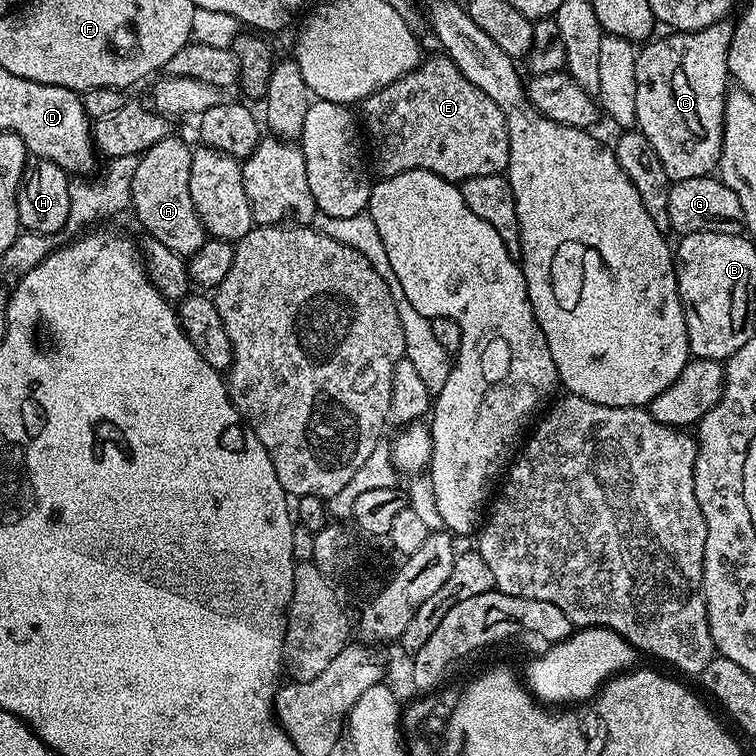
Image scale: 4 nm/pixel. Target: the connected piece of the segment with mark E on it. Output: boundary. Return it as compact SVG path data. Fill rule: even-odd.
M437 54L421 59L413 72L390 82L362 102L362 132L370 160L376 163L381 177L402 174L406 170L430 170L442 178L459 182L466 178L478 178L486 174L501 175L508 166L508 131L502 110L454 62L449 56Z

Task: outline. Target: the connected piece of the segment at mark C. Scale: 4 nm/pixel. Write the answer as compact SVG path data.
M725 18L697 32L673 31L668 34L672 36L645 43L636 53L636 128L647 138L650 146L654 146L658 158L662 158L669 181L698 178L717 171L720 151L724 149L724 98L730 91L728 51L733 27L733 21Z

